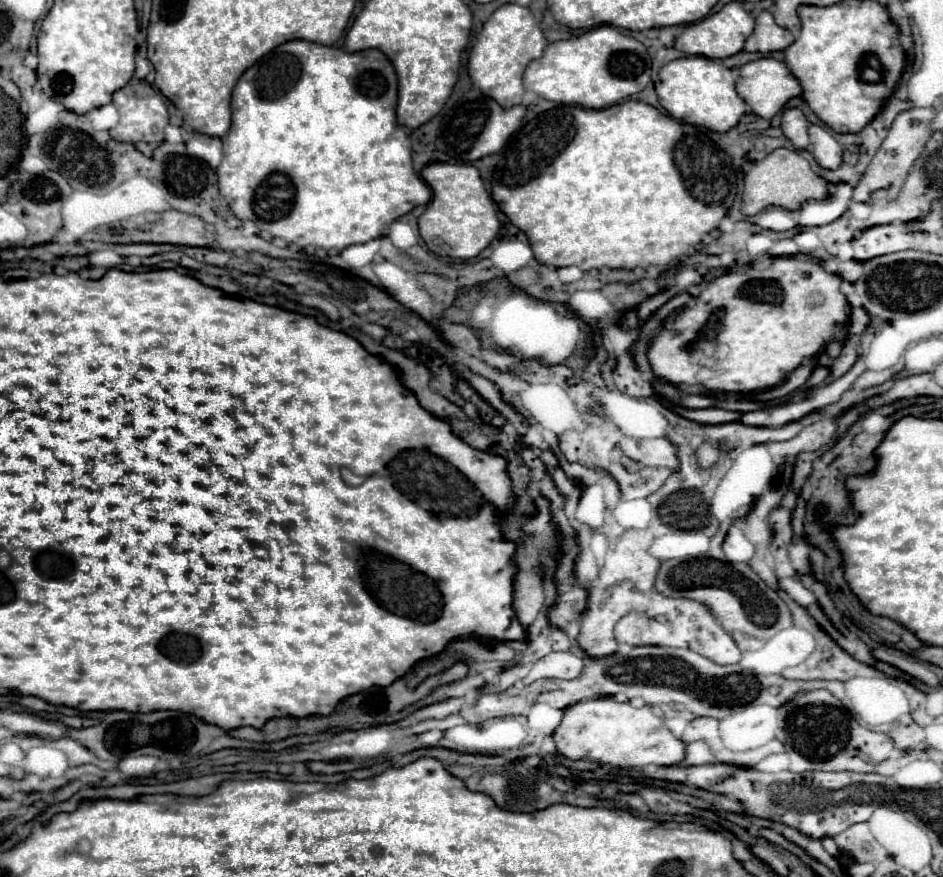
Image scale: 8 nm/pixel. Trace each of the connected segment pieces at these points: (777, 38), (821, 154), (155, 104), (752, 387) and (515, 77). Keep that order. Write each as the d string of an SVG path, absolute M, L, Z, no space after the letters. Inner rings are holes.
M760 12L756 16L756 28L750 34L750 38L744 44L744 50L748 52L762 52L762 54L770 54L770 52L778 52L778 50L786 50L790 44L794 42L794 34L786 28L780 28L770 12Z
M814 124L810 126L810 142L812 142L810 152L822 168L836 170L842 164L840 144L822 126L814 126Z
M130 80L122 90L114 92L112 104L120 112L120 122L116 128L110 130L110 136L116 142L128 142L128 144L138 144L142 140L154 138L156 134L162 134L166 124L168 124L168 110L166 104L162 102L160 94L144 80Z
M788 256L788 258L776 258L772 266L764 268L764 270L756 270L756 268L748 268L746 272L728 272L728 274L722 274L718 276L712 284L708 284L706 290L702 290L702 294L694 300L694 304L690 306L684 306L682 308L682 316L674 320L674 326L672 330L664 330L660 336L654 338L650 350L648 350L648 360L652 364L652 370L656 376L680 386L680 384L686 384L686 386L694 386L694 384L704 384L708 390L718 390L718 392L760 392L760 390L766 390L766 388L774 388L778 386L780 382L784 382L790 372L794 372L806 358L814 358L826 344L830 342L836 342L836 328L840 324L846 324L850 314L848 314L848 298L840 292L840 284L842 284L842 278L838 274L832 274L832 272L826 272L820 264L816 262L810 262L810 260L804 260L804 258L794 258L794 256Z
M504 4L492 12L486 20L484 28L480 30L468 60L468 74L476 88L482 90L488 98L496 100L504 108L512 108L522 104L524 86L522 86L522 72L530 60L542 56L546 46L546 38L536 24L532 12L518 4Z

